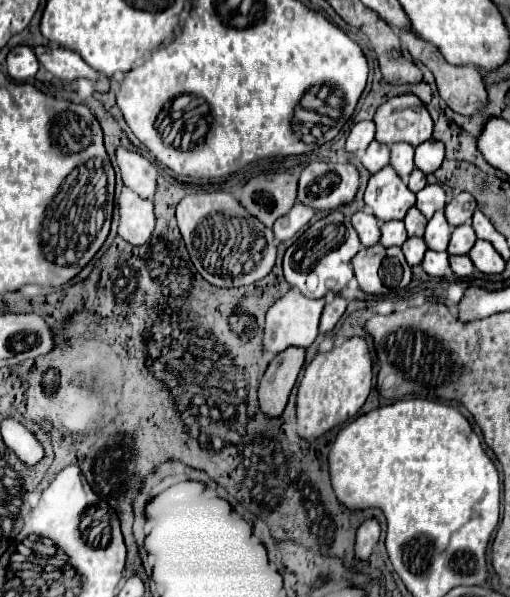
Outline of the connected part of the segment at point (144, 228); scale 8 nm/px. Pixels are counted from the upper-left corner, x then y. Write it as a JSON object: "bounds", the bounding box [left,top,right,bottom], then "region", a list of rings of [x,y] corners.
{"bounds":[117,187,155,245],"region":[[[123,187],[117,201],[117,209],[119,209],[119,237],[123,237],[131,245],[147,243],[155,227],[153,203],[149,199],[141,199],[137,193]]]}

